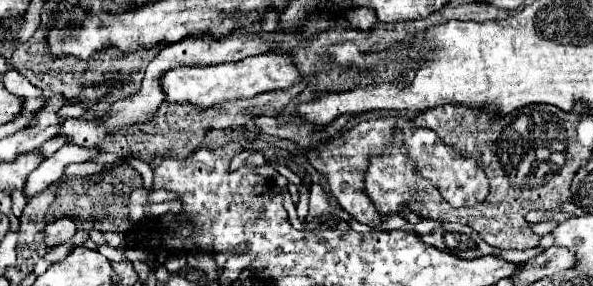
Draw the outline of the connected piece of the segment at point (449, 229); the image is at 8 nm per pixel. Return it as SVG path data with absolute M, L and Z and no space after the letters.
M444 223L444 227L436 227L430 235L422 235L420 239L430 247L440 247L440 251L448 251L460 259L478 259L484 255L492 255L492 257L508 259L514 265L520 265L542 253L542 249L538 247L528 251L506 251L498 247L488 247L480 239L480 235L476 235L476 231L460 223Z

